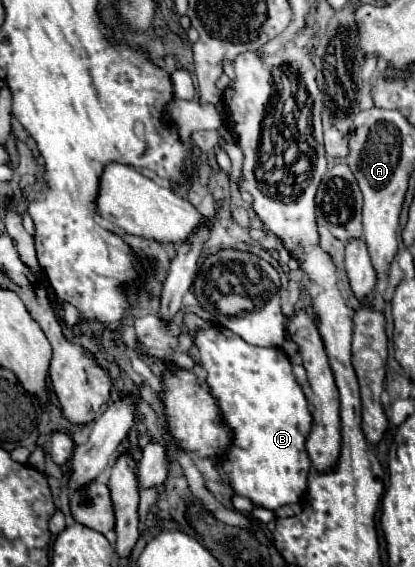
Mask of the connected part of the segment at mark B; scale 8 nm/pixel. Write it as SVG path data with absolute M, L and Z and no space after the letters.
M225 327L197 331L195 345L207 369L207 385L233 429L233 443L219 467L231 477L235 493L271 511L301 501L311 467L305 439L313 417L283 349L249 345Z

